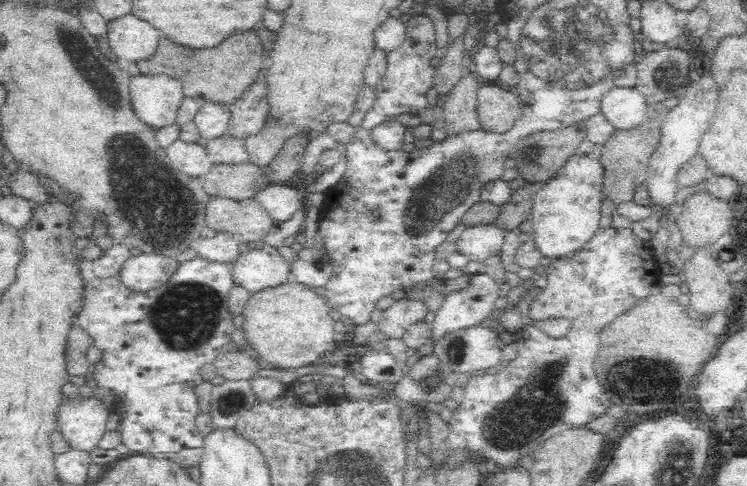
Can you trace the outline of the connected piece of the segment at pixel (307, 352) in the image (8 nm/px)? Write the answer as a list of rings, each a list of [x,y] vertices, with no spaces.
[[[284,283],[253,293],[242,312],[246,316],[242,338],[258,353],[259,360],[266,360],[276,369],[297,369],[315,364],[320,356],[337,349],[333,327],[335,317],[330,318],[332,308],[318,294],[320,291],[302,283]]]

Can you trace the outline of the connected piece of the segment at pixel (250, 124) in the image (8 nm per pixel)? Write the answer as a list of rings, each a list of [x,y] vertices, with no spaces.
[[[262,70],[254,84],[242,93],[240,98],[229,104],[230,118],[227,132],[236,138],[258,134],[270,114],[268,100],[268,72]]]

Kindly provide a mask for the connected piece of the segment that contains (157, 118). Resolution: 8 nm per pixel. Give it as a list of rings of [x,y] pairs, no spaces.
[[[161,74],[132,76],[130,78],[129,93],[132,111],[138,117],[138,121],[148,125],[155,131],[175,123],[178,107],[185,97],[178,81]]]

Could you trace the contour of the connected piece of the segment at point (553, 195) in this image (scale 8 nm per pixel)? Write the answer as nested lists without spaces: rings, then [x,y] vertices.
[[[579,151],[570,156],[533,198],[529,216],[531,234],[543,256],[550,259],[566,256],[580,248],[599,229],[599,220],[603,216],[600,206],[604,200],[605,168],[601,159],[592,157],[593,154]]]

